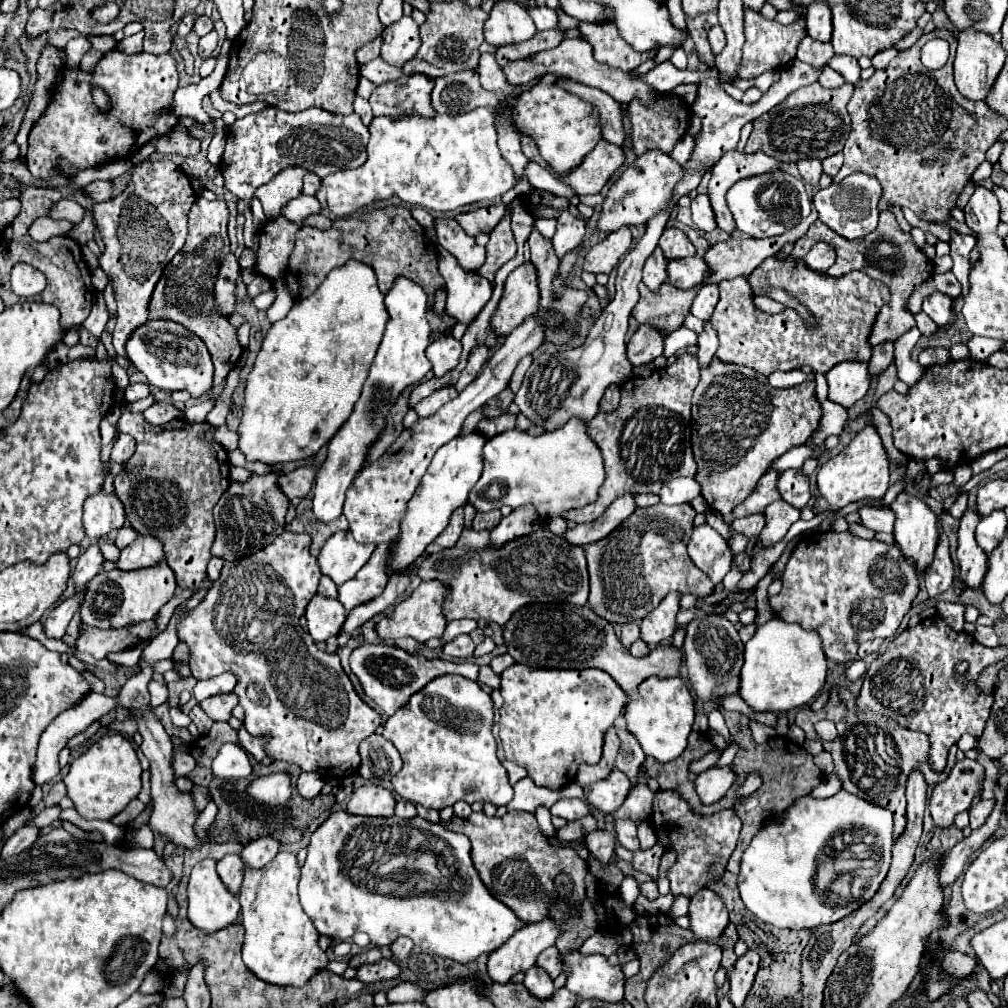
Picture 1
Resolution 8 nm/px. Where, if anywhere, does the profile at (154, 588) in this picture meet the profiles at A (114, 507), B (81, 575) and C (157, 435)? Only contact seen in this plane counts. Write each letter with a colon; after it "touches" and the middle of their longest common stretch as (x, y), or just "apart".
A: apart
B: touches (93, 576)
C: touches (173, 573)

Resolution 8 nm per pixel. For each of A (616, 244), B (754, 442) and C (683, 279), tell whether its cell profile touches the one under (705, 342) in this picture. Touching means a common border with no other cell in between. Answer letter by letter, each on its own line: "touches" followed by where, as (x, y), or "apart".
A: apart
B: touches (708, 365)
C: apart

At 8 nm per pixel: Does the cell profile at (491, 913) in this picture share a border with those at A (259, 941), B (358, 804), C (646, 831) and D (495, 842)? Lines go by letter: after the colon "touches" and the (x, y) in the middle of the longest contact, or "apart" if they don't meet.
A: touches (301, 904)
B: touches (353, 813)
C: apart
D: touches (478, 873)

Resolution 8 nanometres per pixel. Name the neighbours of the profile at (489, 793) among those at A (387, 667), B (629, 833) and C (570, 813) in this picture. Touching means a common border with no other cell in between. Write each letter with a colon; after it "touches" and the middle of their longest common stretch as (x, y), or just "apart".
A: touches (427, 684)
B: apart
C: apart

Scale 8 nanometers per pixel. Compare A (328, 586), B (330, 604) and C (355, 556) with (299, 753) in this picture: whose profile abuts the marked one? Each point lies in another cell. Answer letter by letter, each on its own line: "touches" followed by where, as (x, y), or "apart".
A: touches (318, 583)
B: touches (308, 603)
C: touches (319, 566)

